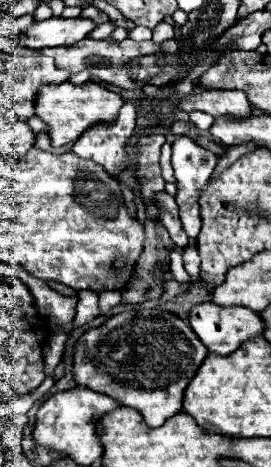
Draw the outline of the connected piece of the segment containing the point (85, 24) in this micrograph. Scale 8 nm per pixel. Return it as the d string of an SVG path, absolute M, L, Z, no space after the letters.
M50 18L44 22L32 24L32 28L24 34L22 46L30 50L40 50L46 46L70 46L78 40L88 38L88 34L96 28L96 24L88 18Z

